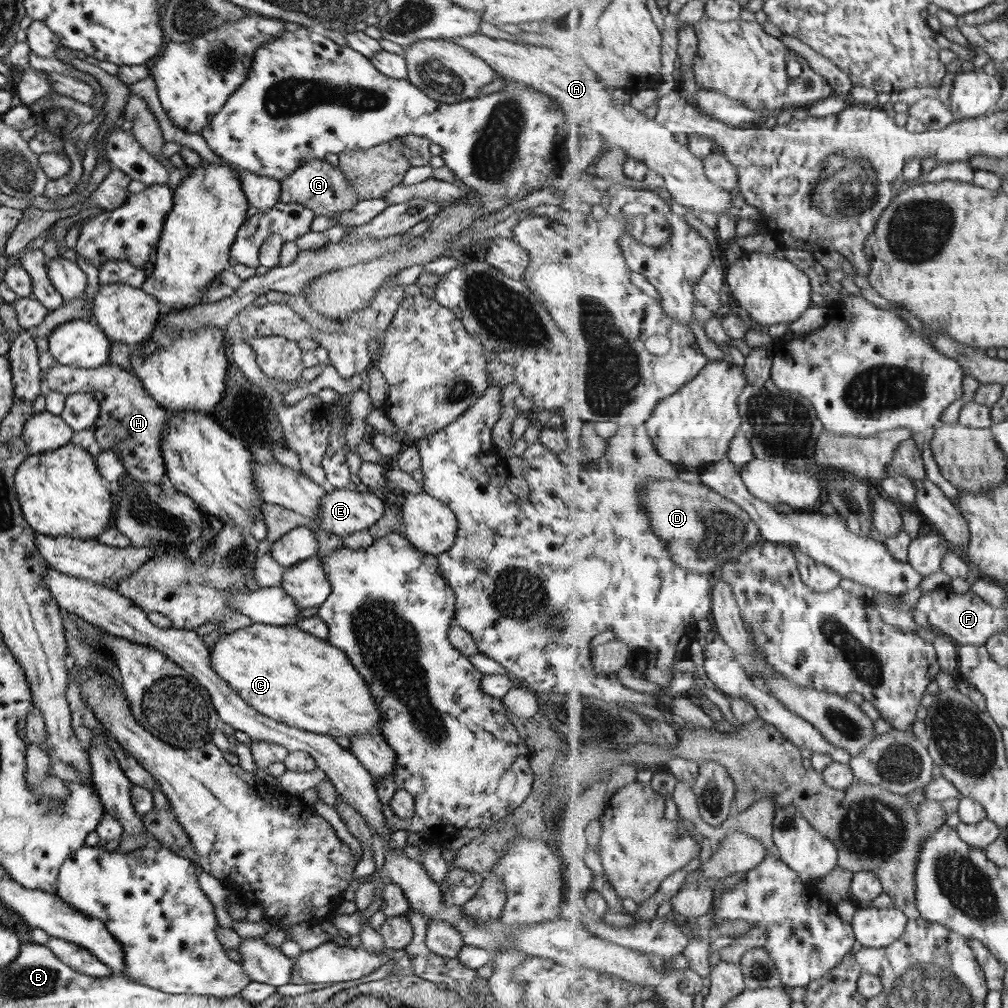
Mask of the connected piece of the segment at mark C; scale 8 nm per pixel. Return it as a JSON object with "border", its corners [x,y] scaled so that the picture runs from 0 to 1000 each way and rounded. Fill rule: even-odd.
{"border":[[[249,618],[212,634],[206,656],[221,677],[257,708],[319,729],[374,727],[375,702],[343,649],[294,621]]]}

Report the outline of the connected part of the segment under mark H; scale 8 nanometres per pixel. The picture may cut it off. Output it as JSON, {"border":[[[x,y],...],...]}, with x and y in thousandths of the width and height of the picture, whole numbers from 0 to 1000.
{"border":[[[108,358],[98,365],[88,365],[88,367],[56,360],[47,367],[41,382],[44,386],[48,385],[63,392],[76,389],[101,389],[99,408],[90,423],[98,445],[100,447],[114,445],[123,467],[130,475],[157,481],[159,474],[164,473],[160,432],[165,407],[143,388],[142,382],[128,366],[114,363]]]}

